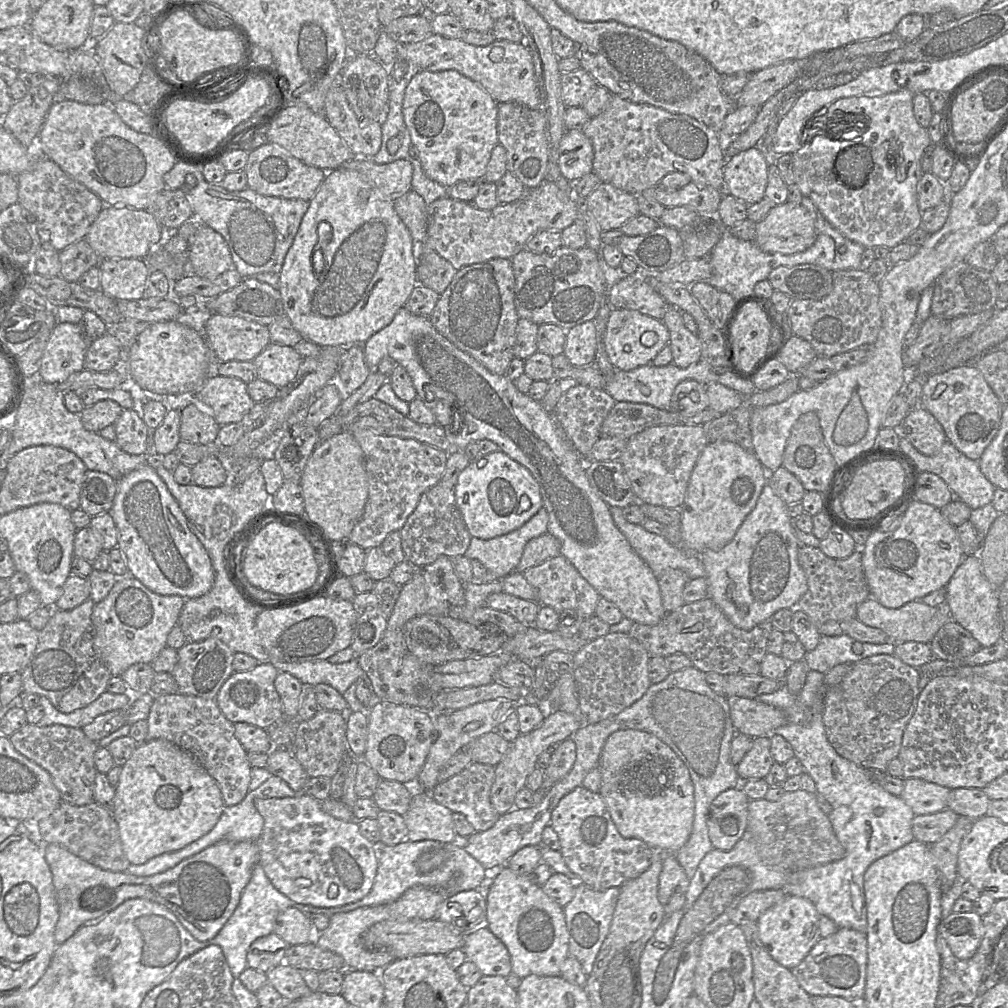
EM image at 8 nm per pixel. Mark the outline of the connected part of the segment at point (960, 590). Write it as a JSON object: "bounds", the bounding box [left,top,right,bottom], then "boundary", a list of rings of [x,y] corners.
{"bounds":[945,554,1002,647],"boundary":[[[978,554],[964,557],[945,590],[945,604],[951,618],[967,629],[982,647],[990,647],[1002,639],[998,593],[984,575]]]}

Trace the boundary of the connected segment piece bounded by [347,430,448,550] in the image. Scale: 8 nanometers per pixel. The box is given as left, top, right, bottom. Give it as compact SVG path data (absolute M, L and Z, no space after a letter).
M369 430L350 433L364 453L368 498L363 515L347 542L368 550L380 547L388 534L402 529L417 507L421 495L440 482L448 453L415 439L383 436Z

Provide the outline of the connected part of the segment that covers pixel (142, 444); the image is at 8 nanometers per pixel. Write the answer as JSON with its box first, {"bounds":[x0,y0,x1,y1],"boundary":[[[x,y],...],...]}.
{"bounds":[114,409,148,454],"boundary":[[[124,409],[114,422],[117,445],[129,454],[148,451],[148,427],[135,410]]]}

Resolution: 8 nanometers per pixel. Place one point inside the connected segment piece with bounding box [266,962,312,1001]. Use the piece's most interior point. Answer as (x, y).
(287, 980)

